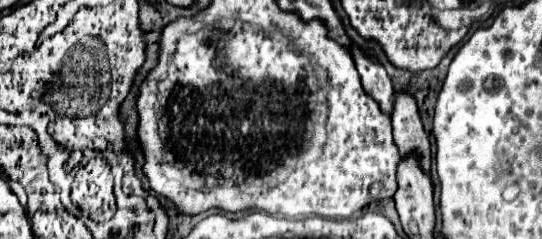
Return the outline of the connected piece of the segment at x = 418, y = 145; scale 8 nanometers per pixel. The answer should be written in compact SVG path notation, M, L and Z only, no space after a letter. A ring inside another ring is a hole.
M407 90L393 92L391 118L393 118L393 136L399 152L401 154L419 152L421 166L425 168L425 172L429 172L429 162L431 162L429 138L423 130L417 102L415 102L415 96L411 96L411 92Z

